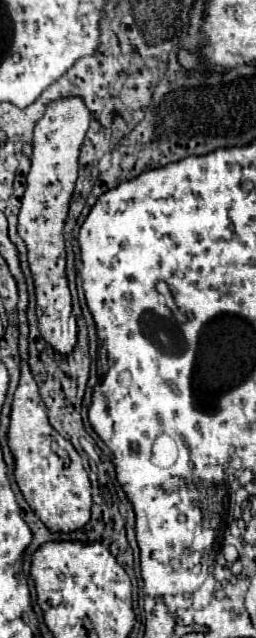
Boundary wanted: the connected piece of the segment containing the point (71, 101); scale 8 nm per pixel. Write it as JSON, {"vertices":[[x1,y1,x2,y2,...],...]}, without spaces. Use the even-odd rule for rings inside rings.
{"vertices":[[65,95,51,101,45,115,35,125,31,171,19,211,19,235,29,251,29,267,35,279,37,319,41,337,59,355,69,355,77,345,77,321,71,309,71,293,65,275,65,239,63,225,69,213,69,201,79,173,79,153,91,125,91,111,79,95]]}

